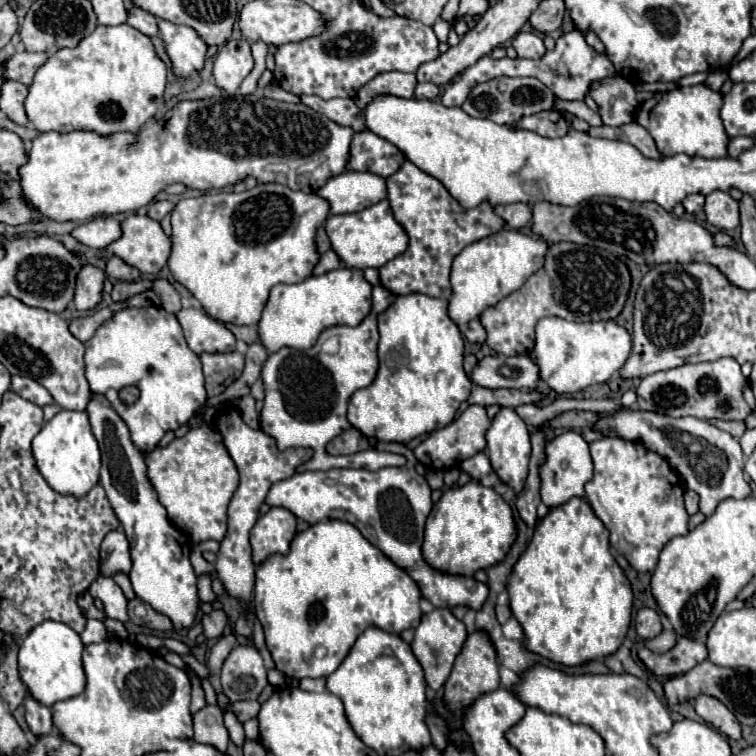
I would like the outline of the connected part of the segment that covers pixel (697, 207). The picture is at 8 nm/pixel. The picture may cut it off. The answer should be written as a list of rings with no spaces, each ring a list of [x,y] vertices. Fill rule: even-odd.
[[[688,195],[688,197],[682,201],[682,205],[686,207],[686,213],[688,213],[688,215],[694,215],[694,213],[702,211],[702,207],[704,207],[704,195]]]

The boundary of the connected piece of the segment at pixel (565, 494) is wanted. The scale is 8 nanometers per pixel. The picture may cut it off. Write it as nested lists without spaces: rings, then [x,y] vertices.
[[[566,431],[558,435],[546,447],[546,463],[540,467],[542,477],[542,503],[548,507],[564,505],[572,497],[584,497],[584,485],[592,479],[592,459],[588,453],[588,443],[576,431]]]

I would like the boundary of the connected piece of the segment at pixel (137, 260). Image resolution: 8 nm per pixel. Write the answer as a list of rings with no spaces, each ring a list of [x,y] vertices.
[[[130,215],[124,223],[122,223],[122,237],[108,245],[104,249],[104,259],[108,259],[108,255],[118,255],[120,259],[124,259],[128,265],[136,267],[140,273],[150,273],[150,275],[158,275],[160,269],[166,265],[168,257],[172,251],[172,241],[170,237],[166,237],[162,225],[154,219],[150,219],[148,215]]]

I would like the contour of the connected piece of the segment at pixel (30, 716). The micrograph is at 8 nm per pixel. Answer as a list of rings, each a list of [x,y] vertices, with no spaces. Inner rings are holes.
[[[30,693],[26,695],[24,707],[26,707],[26,723],[34,735],[44,735],[44,733],[54,731],[52,711],[48,707],[44,707],[42,703],[38,703]]]

